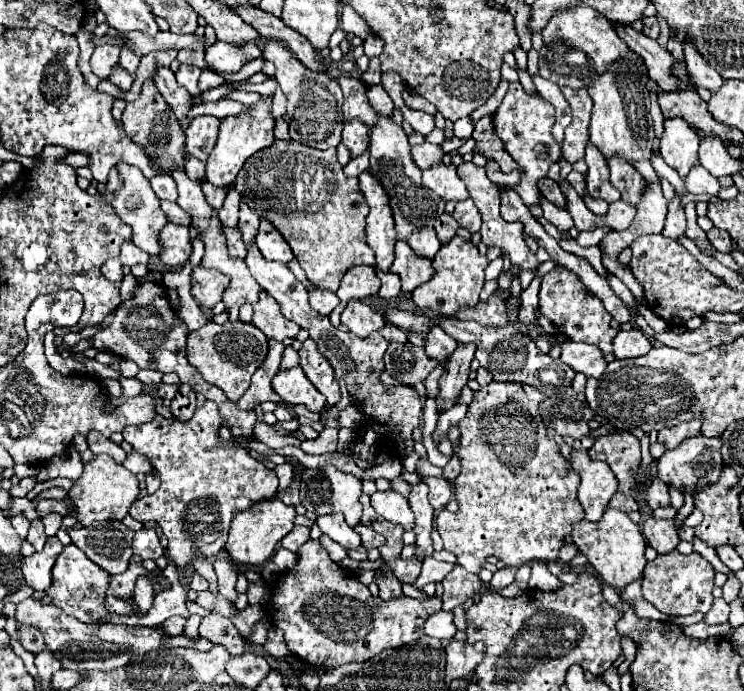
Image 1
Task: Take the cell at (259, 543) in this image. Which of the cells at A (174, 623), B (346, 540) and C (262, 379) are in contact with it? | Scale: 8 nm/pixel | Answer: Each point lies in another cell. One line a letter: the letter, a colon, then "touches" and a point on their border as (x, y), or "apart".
A: apart
B: apart
C: apart

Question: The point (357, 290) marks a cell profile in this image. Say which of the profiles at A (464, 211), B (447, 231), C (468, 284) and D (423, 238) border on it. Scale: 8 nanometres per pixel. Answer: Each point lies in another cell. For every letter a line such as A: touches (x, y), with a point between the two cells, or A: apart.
A: apart
B: apart
C: apart
D: apart

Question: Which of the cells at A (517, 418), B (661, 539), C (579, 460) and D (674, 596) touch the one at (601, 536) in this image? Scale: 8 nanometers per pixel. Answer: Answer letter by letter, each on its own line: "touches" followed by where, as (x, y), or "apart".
A: touches (574, 524)
B: touches (643, 534)
C: touches (598, 520)
D: touches (643, 570)

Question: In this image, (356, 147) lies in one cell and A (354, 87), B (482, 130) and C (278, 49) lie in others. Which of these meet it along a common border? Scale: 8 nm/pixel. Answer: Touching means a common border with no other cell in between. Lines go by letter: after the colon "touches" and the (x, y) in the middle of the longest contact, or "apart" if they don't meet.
A: touches (359, 120)
B: apart
C: touches (341, 131)

